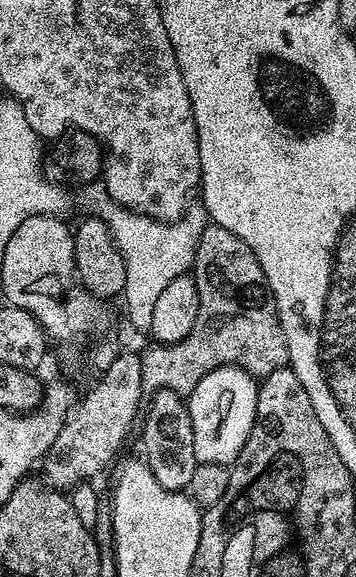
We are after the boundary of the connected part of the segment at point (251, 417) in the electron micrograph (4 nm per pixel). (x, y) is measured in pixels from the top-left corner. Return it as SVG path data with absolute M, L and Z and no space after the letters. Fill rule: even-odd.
M238 366L215 368L195 384L187 396L187 405L198 462L232 467L239 452L243 452L243 444L247 444L247 436L251 436L255 424L258 385L258 379Z

